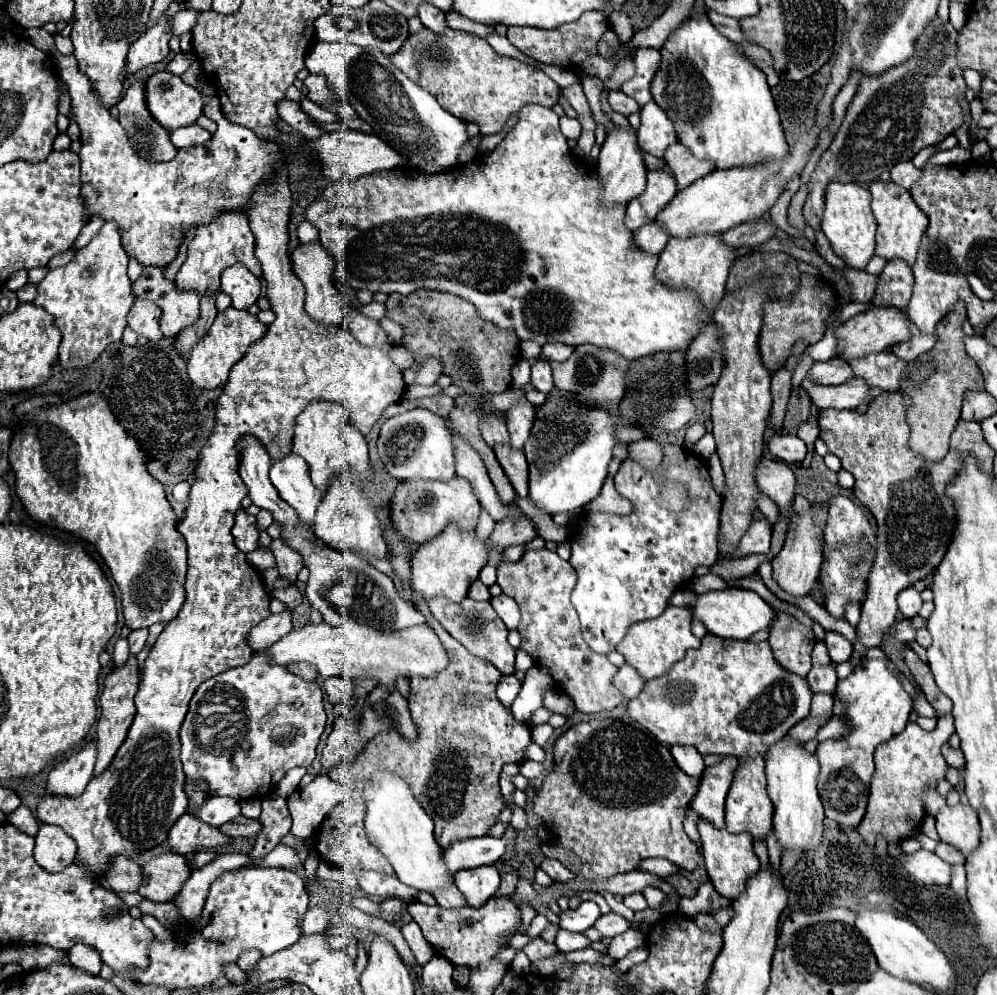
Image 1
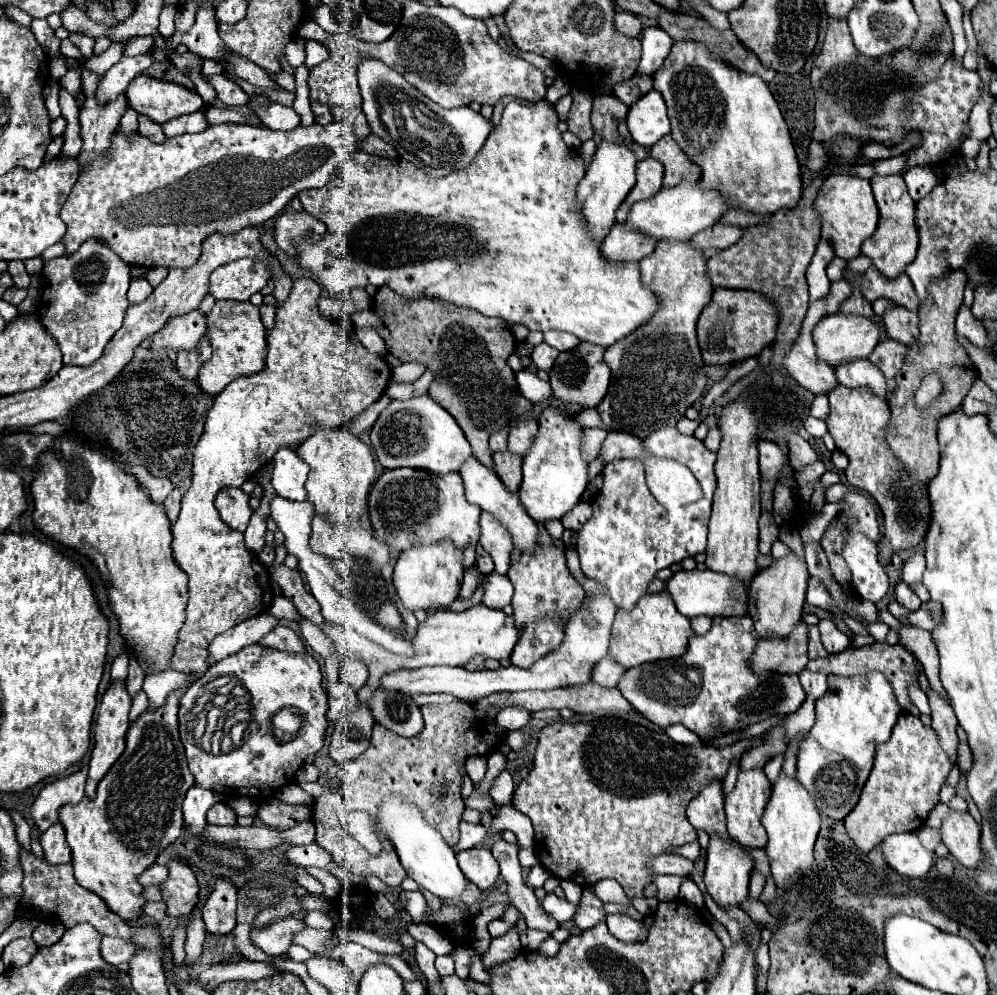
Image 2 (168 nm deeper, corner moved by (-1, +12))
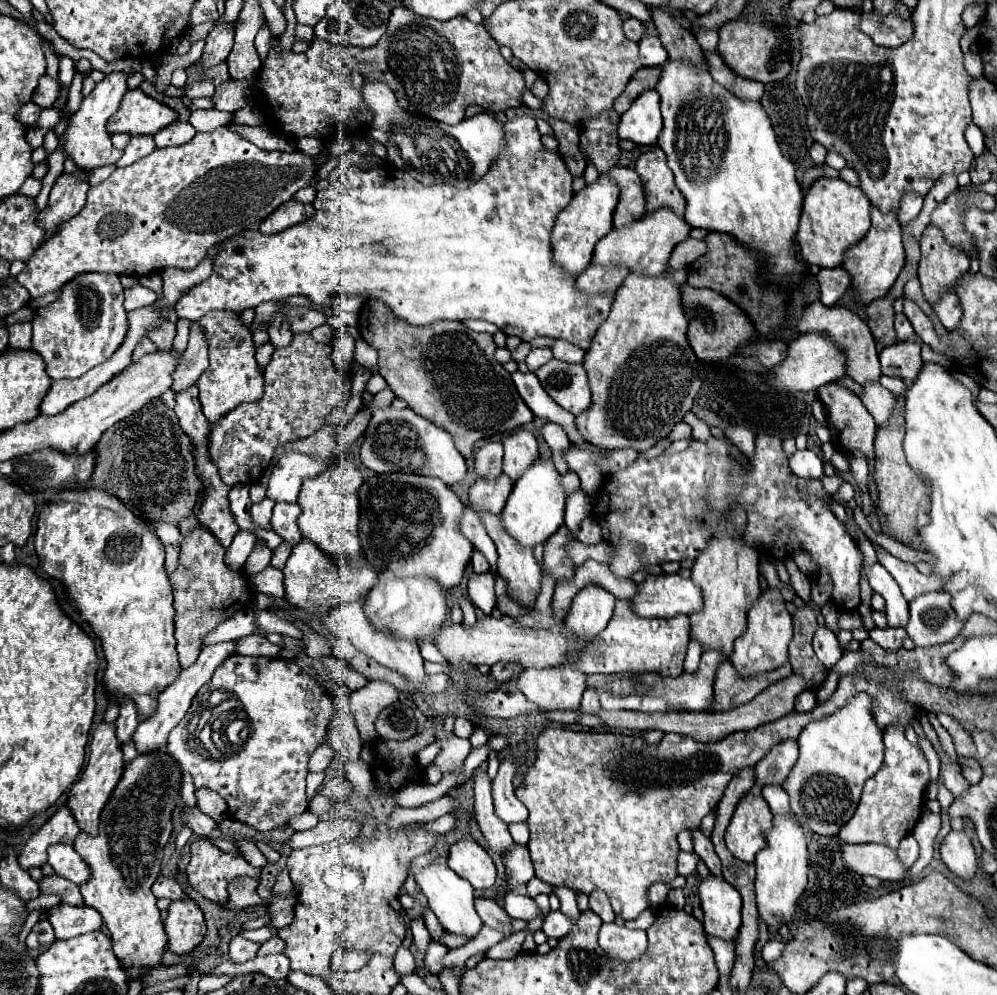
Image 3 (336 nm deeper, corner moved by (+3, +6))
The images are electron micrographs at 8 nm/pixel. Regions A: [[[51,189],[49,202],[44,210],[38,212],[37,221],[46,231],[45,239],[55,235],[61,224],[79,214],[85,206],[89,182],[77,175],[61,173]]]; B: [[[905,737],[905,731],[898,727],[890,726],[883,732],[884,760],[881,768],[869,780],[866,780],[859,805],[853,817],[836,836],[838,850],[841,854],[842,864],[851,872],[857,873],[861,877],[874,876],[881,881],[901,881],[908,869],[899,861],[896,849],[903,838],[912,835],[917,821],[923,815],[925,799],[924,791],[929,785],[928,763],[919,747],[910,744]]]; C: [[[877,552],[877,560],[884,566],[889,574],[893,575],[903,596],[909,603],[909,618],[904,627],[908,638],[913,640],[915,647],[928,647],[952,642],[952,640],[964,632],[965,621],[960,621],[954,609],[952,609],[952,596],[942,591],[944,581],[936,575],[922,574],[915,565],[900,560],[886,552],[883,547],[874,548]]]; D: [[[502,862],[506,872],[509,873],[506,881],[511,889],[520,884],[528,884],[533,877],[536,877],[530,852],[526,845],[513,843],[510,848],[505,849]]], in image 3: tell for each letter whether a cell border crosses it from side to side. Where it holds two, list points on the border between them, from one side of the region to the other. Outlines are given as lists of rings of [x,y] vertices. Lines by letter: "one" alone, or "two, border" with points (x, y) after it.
A: one
B: two, border (837, 840), (848, 843), (882, 843), (895, 849)
C: two, border (941, 591), (928, 591), (908, 601)
D: one

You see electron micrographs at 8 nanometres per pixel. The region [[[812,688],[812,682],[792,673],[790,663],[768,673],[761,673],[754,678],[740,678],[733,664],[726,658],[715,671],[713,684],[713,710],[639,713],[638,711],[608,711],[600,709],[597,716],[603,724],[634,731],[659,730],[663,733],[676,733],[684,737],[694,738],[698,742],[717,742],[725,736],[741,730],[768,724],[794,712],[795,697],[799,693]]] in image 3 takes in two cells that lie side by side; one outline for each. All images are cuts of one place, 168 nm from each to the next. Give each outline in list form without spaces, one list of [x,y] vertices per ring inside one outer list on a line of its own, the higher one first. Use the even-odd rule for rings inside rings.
[[[726,658],[715,671],[713,710],[714,712],[734,710],[738,706],[753,700],[759,692],[765,690],[774,682],[787,678],[791,674],[792,668],[788,663],[772,672],[761,673],[754,678],[744,679],[738,677],[730,659]]]
[[[791,674],[787,678],[782,678],[778,682],[774,682],[771,686],[762,690],[753,698],[742,706],[738,706],[734,710],[727,712],[702,712],[702,711],[678,711],[678,712],[654,712],[639,713],[638,711],[619,710],[608,711],[600,709],[597,716],[603,724],[614,727],[624,728],[634,731],[651,731],[659,730],[663,733],[676,733],[684,737],[694,738],[698,742],[717,742],[725,736],[741,730],[752,730],[752,728],[768,724],[783,718],[790,712],[794,712],[795,697],[799,693],[812,688],[812,682],[804,681],[804,678],[796,674]]]

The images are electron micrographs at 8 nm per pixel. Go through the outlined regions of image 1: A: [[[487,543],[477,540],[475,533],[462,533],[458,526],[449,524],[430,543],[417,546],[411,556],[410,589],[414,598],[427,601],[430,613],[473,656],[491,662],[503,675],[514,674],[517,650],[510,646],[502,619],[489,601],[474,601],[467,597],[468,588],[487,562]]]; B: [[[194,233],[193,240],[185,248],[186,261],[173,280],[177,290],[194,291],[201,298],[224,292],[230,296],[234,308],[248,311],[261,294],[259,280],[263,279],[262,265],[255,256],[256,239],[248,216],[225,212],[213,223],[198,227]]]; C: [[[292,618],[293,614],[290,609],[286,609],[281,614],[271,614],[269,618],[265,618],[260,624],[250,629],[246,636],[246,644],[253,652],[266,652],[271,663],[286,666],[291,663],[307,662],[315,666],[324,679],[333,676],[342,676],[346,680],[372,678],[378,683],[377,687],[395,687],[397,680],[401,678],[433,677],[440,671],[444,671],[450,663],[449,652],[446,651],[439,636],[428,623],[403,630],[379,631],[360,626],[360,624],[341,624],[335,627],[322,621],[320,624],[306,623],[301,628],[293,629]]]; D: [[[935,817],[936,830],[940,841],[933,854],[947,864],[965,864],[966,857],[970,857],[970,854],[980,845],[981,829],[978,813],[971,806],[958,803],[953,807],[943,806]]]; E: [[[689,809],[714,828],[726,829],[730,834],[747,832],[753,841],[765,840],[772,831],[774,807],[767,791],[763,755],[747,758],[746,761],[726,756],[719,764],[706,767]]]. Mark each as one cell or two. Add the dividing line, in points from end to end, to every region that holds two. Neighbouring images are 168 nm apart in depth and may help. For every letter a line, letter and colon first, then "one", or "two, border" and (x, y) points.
A: two, border (466, 597), (456, 602), (442, 596), (430, 598), (427, 601)
B: two, border (259, 279), (241, 263), (236, 263), (229, 265), (221, 273), (218, 283), (219, 290)
C: two, border (293, 629), (288, 631), (276, 643), (262, 650)
D: two, border (940, 841), (949, 843), (965, 857)
E: two, border (739, 761), (724, 800), (725, 828)

